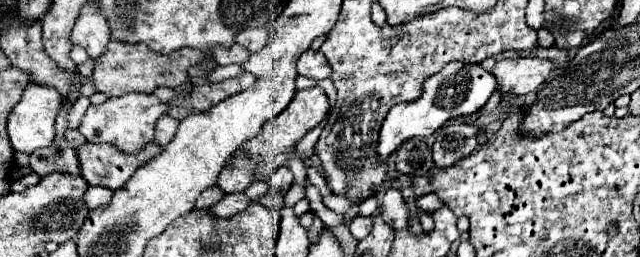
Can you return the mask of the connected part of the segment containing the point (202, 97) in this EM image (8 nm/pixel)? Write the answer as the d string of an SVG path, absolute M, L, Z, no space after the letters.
M241 73L239 77L233 79L225 79L221 83L201 83L195 85L191 89L191 107L195 111L209 111L213 105L217 105L219 101L249 89L255 83L255 75L251 73Z

